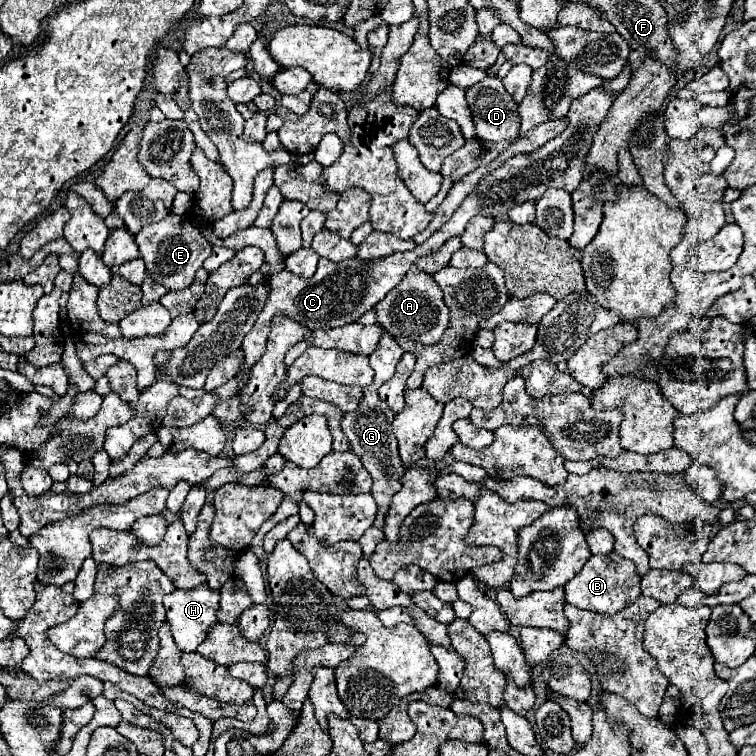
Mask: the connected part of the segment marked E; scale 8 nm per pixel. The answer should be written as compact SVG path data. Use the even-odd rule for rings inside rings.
M172 212L164 220L140 230L136 234L136 244L138 244L140 256L146 262L146 272L150 274L150 278L166 286L168 290L188 288L194 280L196 270L212 252L210 242L200 234L200 230L196 230L194 218L190 214L174 216Z

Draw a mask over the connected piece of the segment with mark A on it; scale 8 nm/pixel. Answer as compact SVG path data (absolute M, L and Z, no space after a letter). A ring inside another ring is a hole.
M414 264L410 266L408 274L400 280L400 284L374 306L374 312L376 312L376 322L388 334L406 336L422 344L436 344L448 326L448 308L444 304L440 286L432 276L428 276L426 272L420 272Z

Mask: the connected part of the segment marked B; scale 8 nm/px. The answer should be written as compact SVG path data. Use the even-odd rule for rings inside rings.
M610 552L606 556L590 556L590 560L584 564L584 568L564 586L566 590L566 602L572 606L578 606L582 610L592 610L600 614L616 614L630 606L642 592L640 592L640 576L632 564L632 560L626 560L618 556L616 552Z

